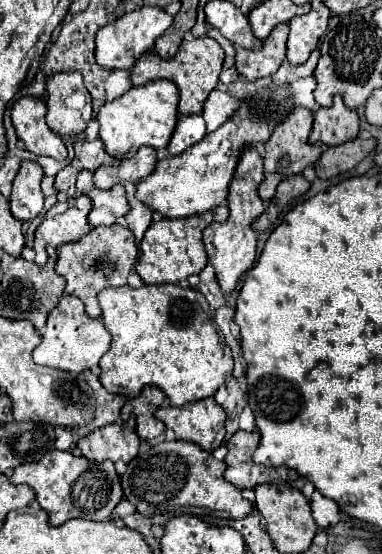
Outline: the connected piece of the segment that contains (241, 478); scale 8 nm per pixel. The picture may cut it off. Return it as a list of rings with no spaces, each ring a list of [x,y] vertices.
[[[238,430],[228,442],[228,454],[224,458],[224,462],[228,464],[226,470],[226,480],[232,482],[238,488],[256,488],[258,484],[266,484],[266,482],[294,482],[298,478],[298,474],[294,470],[288,470],[288,480],[278,480],[278,474],[272,468],[254,464],[252,456],[254,450],[258,448],[260,442],[260,434],[258,430],[252,432],[244,432]]]

